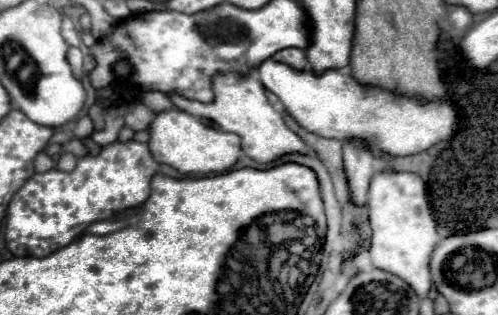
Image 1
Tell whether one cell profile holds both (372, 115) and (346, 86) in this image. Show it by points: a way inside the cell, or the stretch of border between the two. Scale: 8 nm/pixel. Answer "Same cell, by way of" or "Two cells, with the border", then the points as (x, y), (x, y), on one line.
Same cell, by way of (353, 106)

